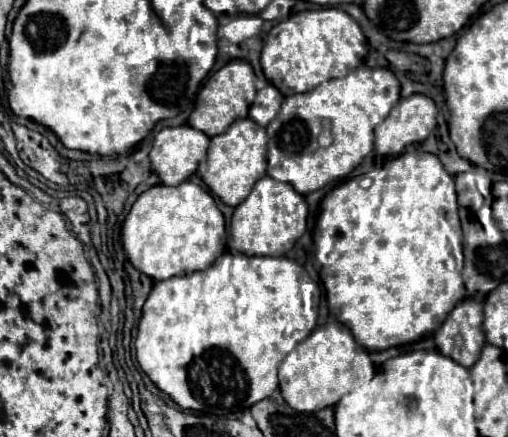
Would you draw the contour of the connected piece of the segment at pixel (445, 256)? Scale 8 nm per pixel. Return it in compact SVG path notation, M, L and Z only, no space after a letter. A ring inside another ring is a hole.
M404 152L400 156L388 158L386 162L379 167L375 167L370 172L350 178L336 186L330 194L324 196L320 204L320 216L313 233L315 246L315 266L318 266L320 280L326 290L328 298L328 308L330 314L346 324L350 332L354 334L356 342L364 346L366 350L386 350L392 346L402 346L416 342L428 332L434 332L448 316L448 312L464 298L464 282L460 290L460 280L462 280L462 270L464 266L463 255L463 233L458 220L458 202L456 202L456 190L454 178L446 172L438 156L428 154L428 152Z

